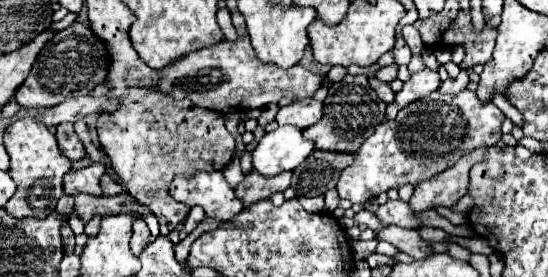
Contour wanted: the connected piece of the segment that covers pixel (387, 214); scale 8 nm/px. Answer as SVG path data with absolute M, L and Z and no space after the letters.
M388 200L376 210L376 216L382 224L396 224L402 228L420 228L420 226L434 226L442 228L448 234L454 236L474 236L474 230L470 226L454 226L446 218L442 218L436 210L426 210L426 212L414 212L408 202L404 200Z

